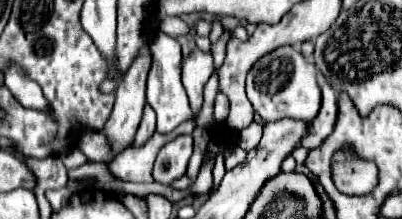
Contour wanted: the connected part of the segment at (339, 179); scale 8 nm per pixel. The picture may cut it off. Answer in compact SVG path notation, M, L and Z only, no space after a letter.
M343 146L333 156L333 182L345 194L369 194L377 186L377 166L369 160L357 158L351 146Z

